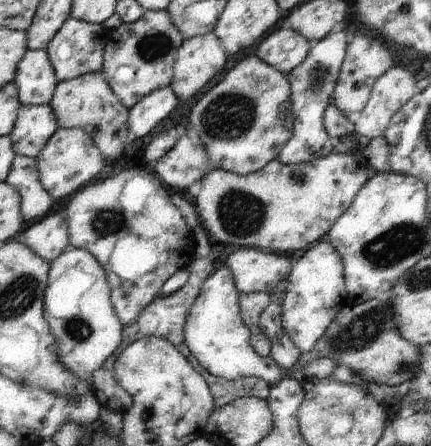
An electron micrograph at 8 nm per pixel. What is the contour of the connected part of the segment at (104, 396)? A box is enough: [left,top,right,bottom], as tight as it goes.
[91,356,133,414]

